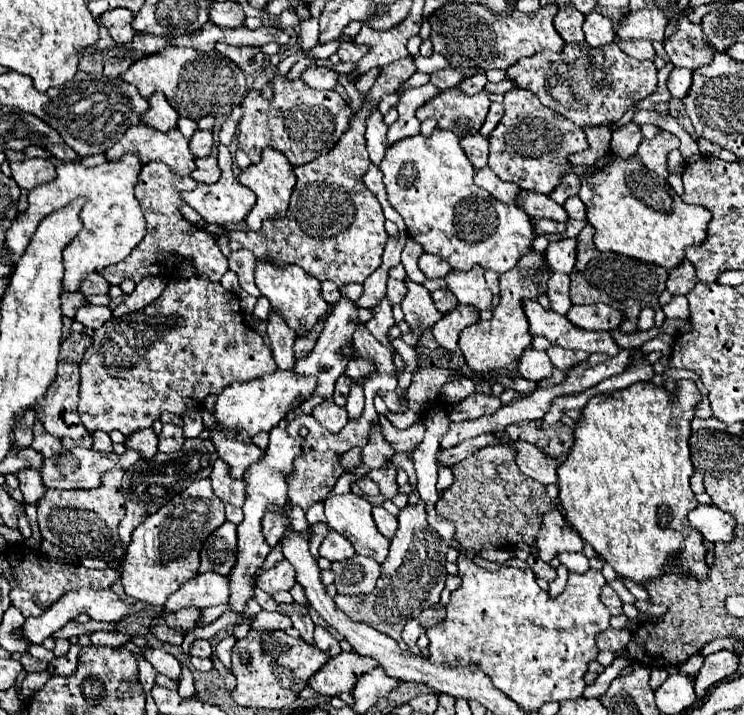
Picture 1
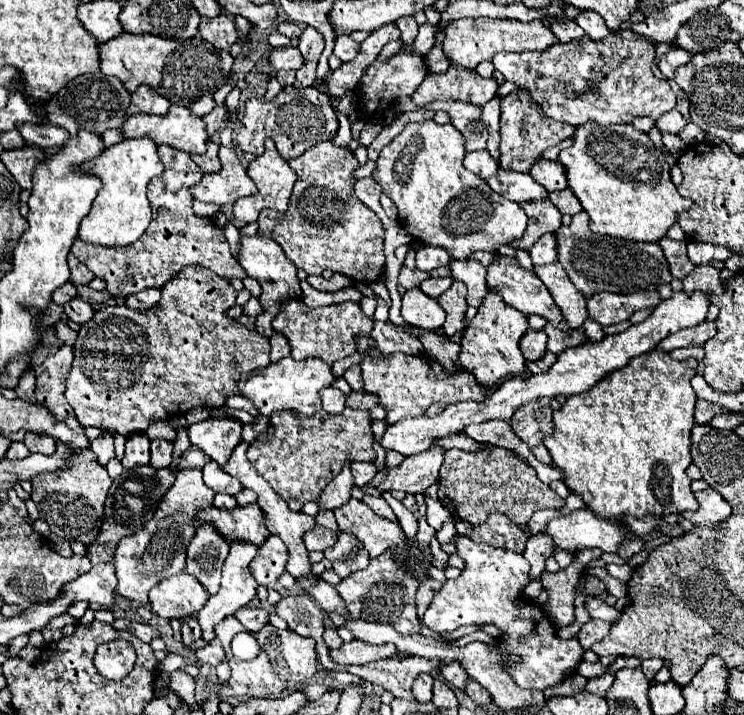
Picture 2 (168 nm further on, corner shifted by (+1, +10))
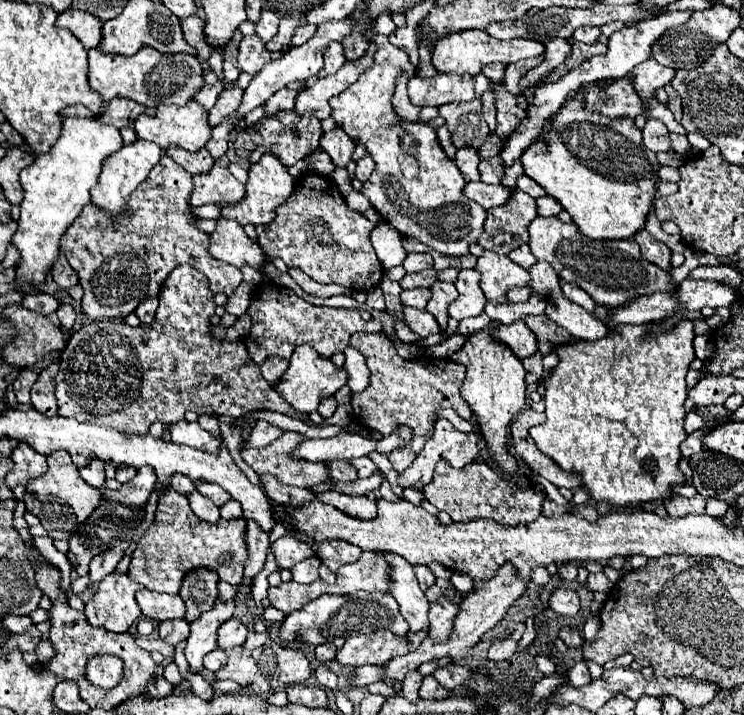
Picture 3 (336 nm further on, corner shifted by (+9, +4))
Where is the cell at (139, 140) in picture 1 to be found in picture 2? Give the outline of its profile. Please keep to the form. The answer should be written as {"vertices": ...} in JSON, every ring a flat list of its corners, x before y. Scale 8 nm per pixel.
{"vertices":[[171,105,167,115,131,115,123,123,125,137,151,137,157,145,171,145,187,153,205,153,207,129,201,117,183,105]]}

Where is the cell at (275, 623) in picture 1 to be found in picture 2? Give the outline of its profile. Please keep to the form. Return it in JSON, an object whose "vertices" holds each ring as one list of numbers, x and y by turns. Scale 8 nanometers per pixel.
{"vertices":[[243,607,243,609,237,609,235,617,239,619,239,623,241,623,249,633,259,631,259,629,267,623,267,613,265,613,263,609,255,609,255,607]]}

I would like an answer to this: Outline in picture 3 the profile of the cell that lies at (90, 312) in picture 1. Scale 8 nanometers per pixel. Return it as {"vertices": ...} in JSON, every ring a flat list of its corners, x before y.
{"vertices":[[63,303,63,305,57,309,57,317,59,317,59,321,61,321,63,327,71,329,73,323,75,323,75,309,73,309,71,305,65,305,65,303]]}

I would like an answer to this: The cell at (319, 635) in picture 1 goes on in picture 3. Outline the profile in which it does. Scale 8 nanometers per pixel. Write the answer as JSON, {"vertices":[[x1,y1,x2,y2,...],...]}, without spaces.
{"vertices":[[323,643,323,645,315,647,315,655,317,655,319,661,333,661,335,659,335,651,337,651,337,647,331,645,331,643]]}

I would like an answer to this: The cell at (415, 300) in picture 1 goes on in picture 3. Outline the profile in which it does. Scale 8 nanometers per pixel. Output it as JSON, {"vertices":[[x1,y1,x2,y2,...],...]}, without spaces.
{"vertices":[[403,305,403,321,419,337,427,337,431,333,439,333,439,325,437,325,437,321,433,319,433,315,429,311,419,311,419,309]]}

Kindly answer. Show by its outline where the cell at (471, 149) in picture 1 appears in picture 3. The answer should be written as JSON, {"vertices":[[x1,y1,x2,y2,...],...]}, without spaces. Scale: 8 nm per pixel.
{"vertices":[[473,99,467,103,447,103,439,107,439,115,445,119,451,133,451,143,461,147,479,149,489,137,489,127,481,115,481,101]]}

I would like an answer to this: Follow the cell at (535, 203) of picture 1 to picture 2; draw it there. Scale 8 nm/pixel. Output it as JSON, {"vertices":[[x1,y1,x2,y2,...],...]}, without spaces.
{"vertices":[[499,169,495,177,487,179,487,185,495,193,499,193,505,199,515,201,515,203,547,199,547,191,529,173,517,173,517,171]]}

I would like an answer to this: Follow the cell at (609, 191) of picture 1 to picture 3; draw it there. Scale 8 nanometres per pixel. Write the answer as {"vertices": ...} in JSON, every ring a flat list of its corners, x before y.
{"vertices":[[573,99,557,111,553,127,545,133,545,139,549,139,547,145,535,143,527,147,521,155,525,175,541,183,541,187,563,205,583,235,591,239,631,239,637,231,645,229,647,215,655,203,659,161,653,151,647,153,647,147,641,145,641,131,631,119,611,121,587,111,581,103,583,99]]}

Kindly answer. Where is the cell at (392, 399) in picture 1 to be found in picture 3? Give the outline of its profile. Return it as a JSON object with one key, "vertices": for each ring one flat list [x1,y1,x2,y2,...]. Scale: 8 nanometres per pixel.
{"vertices":[[353,333,351,347,355,347,369,367,369,387,361,393,353,393,351,409,353,419,367,427,377,429,383,435,389,435,397,423,405,423,413,427,413,443,405,447,405,451,397,451,397,455,389,455,389,461,395,471,403,473,415,459,415,455,421,451,427,439,433,434,437,409,449,407,457,411,463,419,471,419,473,411,469,403,461,397,459,389,465,381,465,367,451,361,451,359,433,359,433,357,417,357,417,359,403,359,397,355,395,347,387,339,385,333]]}

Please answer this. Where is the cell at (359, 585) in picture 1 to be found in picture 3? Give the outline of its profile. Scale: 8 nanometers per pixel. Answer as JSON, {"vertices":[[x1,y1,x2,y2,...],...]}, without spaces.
{"vertices":[[319,541,317,543,317,557,321,559,321,563,325,563,333,573,339,571,339,567,353,563,359,559,359,555,363,553,361,547,355,547,353,543,347,541]]}

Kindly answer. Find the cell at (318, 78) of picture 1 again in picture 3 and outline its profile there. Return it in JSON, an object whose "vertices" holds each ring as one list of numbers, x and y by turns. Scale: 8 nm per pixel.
{"vertices":[[257,35,243,37,239,45,239,65,241,71,249,75,257,75,267,63,279,59,281,53,271,53,265,49,265,41,261,41]]}

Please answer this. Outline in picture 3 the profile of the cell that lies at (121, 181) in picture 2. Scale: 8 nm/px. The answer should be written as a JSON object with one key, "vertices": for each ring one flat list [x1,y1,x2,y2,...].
{"vertices":[[137,139,131,145,123,145,117,153,113,153,105,159,103,171,99,175,99,183,91,191,91,203,97,205,101,211,105,211,107,215,111,215,115,219,131,219,131,213,129,213,129,207,127,207,129,195,149,175,151,167,161,159,161,155,163,155,161,147,157,147,155,143,149,143,149,141]]}

